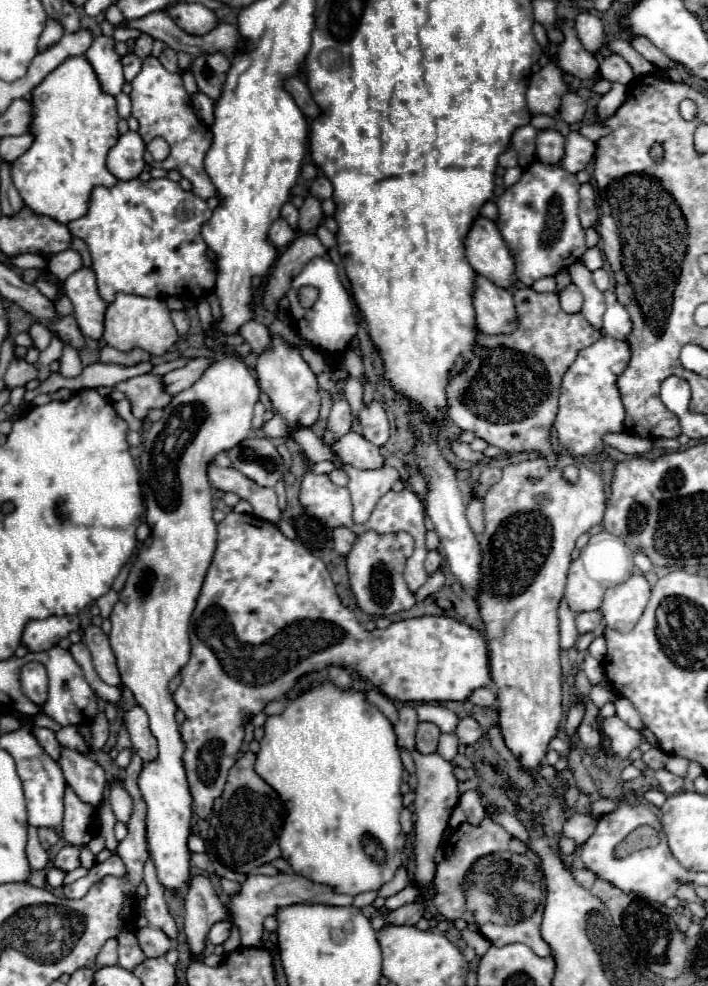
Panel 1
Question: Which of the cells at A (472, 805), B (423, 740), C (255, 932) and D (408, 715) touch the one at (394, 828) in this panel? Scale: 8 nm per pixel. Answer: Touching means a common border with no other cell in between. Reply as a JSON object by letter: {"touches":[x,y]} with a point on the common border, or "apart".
{"A":"apart","B":"apart","C":{"touches":[322,883]},"D":{"touches":[395,737]}}

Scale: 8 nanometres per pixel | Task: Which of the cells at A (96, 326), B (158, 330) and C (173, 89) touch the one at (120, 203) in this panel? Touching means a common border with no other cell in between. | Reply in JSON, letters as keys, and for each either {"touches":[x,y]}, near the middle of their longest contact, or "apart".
{"A":{"touches":[97,286]},"B":{"touches":[135,294]},"C":{"touches":[197,196]}}

